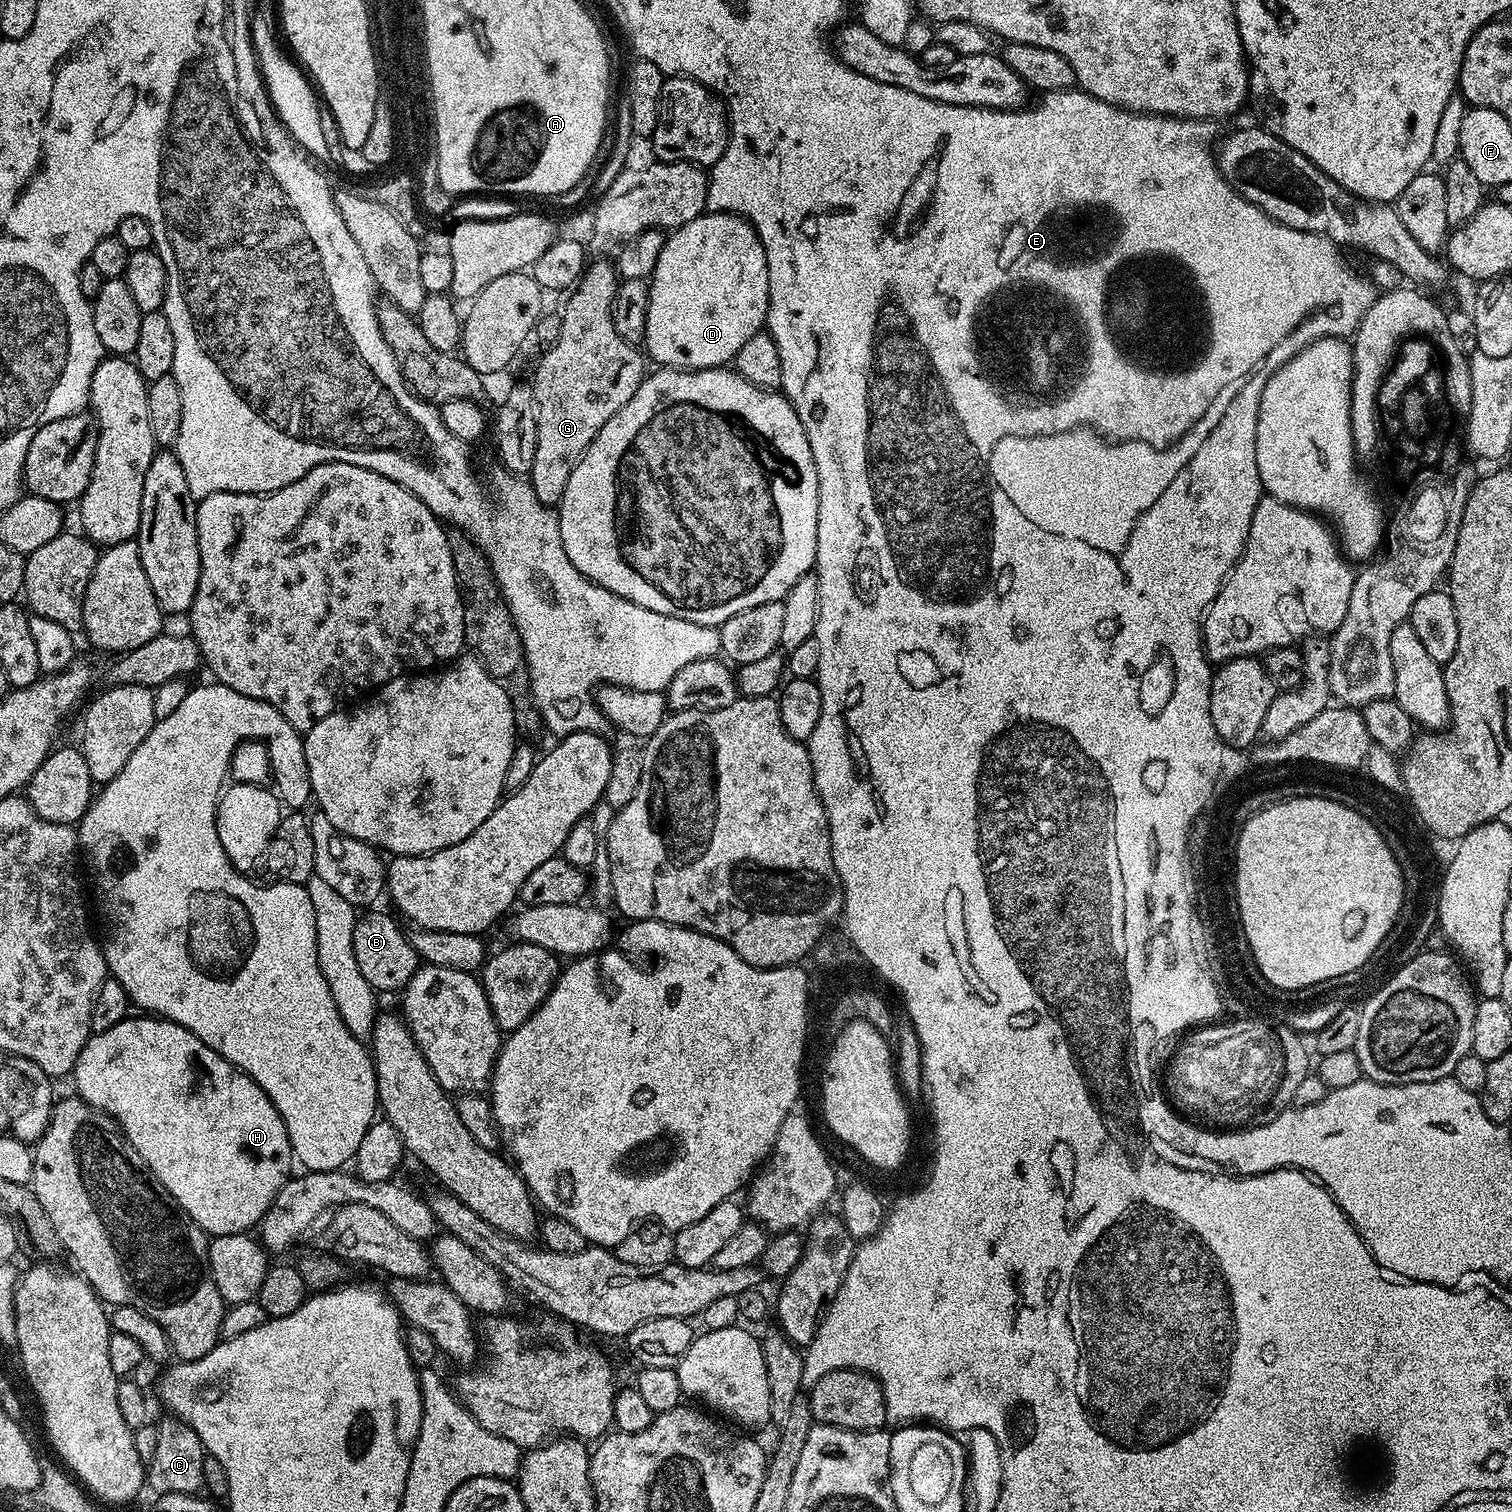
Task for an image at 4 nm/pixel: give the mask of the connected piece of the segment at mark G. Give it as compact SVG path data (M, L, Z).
M593 259L585 267L582 279L571 289L569 300L560 312L561 329L557 341L544 352L545 356L536 368L536 377L530 380L538 422L538 442L534 446L530 483L536 497L549 506L559 505L574 466L583 458L590 442L594 442L598 430L602 430L602 426L606 426L606 422L610 422L610 418L614 418L614 414L634 398L646 375L645 353L639 347L627 344L614 326L612 307L616 305L617 287L615 263Z

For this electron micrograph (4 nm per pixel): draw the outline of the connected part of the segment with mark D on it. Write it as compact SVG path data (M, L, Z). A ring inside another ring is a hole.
M705 211L704 215L686 222L681 228L675 229L665 239L662 246L662 254L658 254L658 266L654 266L650 283L648 286L648 313L646 314L646 326L644 327L643 347L646 349L646 356L649 361L657 360L657 365L665 368L722 368L731 365L736 359L738 350L742 350L744 343L749 338L754 338L756 332L765 327L768 318L768 267L766 266L766 250L756 227L743 216L734 212L710 212Z

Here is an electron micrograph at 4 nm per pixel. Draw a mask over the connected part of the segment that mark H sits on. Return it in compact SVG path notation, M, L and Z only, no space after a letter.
M140 1014L137 1020L129 1018L118 1022L118 1026L110 1026L110 1030L89 1036L86 1046L78 1054L76 1067L70 1073L70 1080L76 1083L75 1095L85 1100L90 1107L105 1112L116 1121L124 1139L131 1142L134 1150L138 1150L142 1162L146 1162L146 1166L156 1175L158 1182L166 1186L166 1190L175 1198L177 1206L209 1237L247 1233L255 1229L260 1219L268 1213L268 1207L272 1205L284 1183L290 1178L290 1171L288 1172L284 1164L293 1163L292 1143L274 1102L270 1102L270 1098L264 1093L262 1086L258 1086L258 1082L254 1082L243 1072L235 1071L230 1062L226 1062L217 1052L210 1050L210 1046L203 1044L193 1032L174 1022Z

